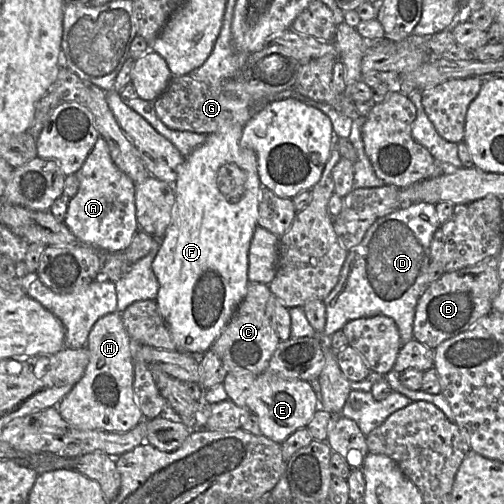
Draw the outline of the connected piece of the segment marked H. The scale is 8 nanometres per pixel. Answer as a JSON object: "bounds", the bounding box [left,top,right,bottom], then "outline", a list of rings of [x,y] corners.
{"bounds":[57,313,144,432],"outline":[[[121,313],[101,317],[91,329],[85,346],[89,363],[82,378],[59,402],[57,410],[73,425],[87,430],[128,432],[144,420],[134,395],[134,342],[128,336]]]}

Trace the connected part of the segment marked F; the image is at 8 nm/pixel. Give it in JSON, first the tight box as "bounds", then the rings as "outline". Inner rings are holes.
{"bounds":[152,126,261,356],"outline":[[[243,126],[208,134],[205,142],[185,158],[175,188],[172,221],[160,240],[152,269],[159,282],[155,299],[178,352],[195,356],[205,354],[219,337],[247,293],[248,253],[258,226],[258,198],[261,182],[257,156],[253,150],[240,147]]]}

